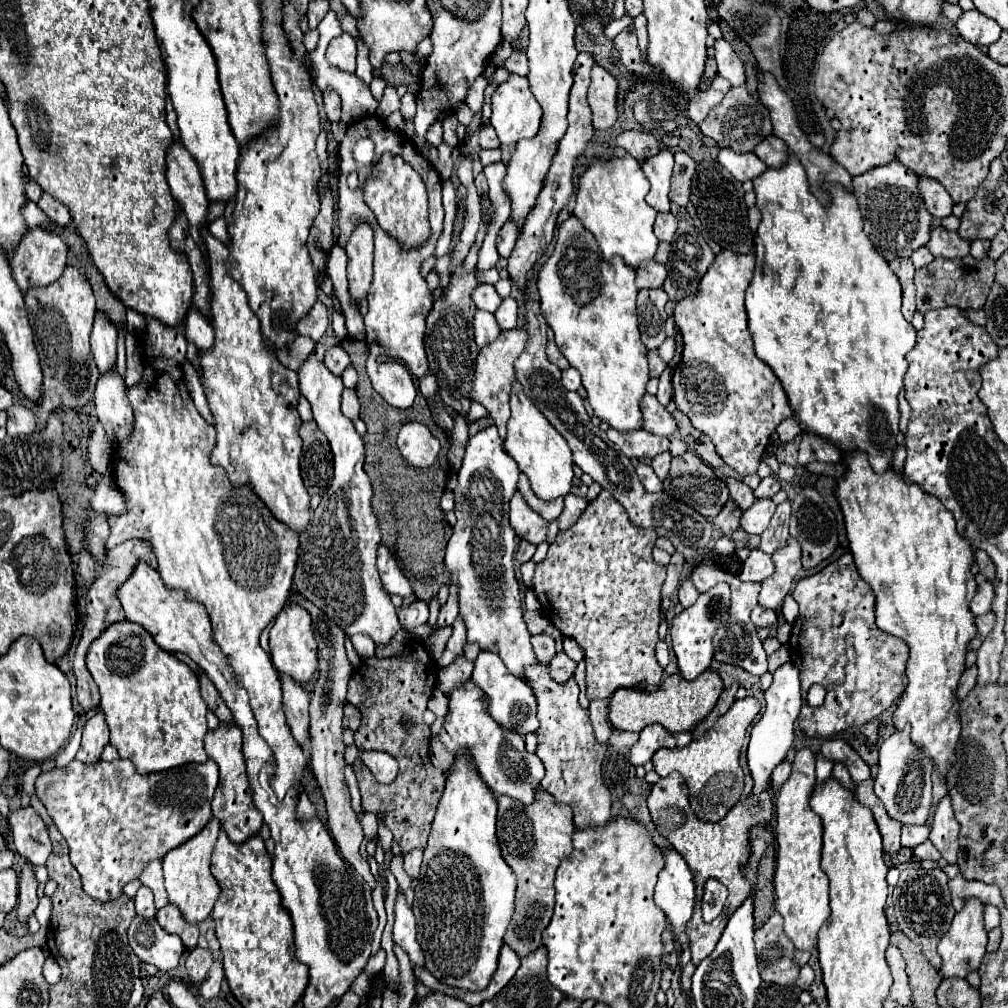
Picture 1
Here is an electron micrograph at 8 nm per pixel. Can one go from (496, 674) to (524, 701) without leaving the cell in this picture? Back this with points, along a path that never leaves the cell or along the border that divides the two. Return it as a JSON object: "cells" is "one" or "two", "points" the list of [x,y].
{"cells":"one","points":[[514,692]]}

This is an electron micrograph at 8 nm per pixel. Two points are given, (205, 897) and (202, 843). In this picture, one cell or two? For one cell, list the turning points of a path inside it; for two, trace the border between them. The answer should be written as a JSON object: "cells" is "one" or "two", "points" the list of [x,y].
{"cells":"one","points":[[203,869]]}

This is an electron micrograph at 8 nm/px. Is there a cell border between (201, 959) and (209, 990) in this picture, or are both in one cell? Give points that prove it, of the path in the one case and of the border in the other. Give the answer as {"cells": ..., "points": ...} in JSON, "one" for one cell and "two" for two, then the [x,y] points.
{"cells":"two","points":[[197,989],[198,987],[201,987],[201,984],[205,981],[206,975],[208,975],[215,958]]}

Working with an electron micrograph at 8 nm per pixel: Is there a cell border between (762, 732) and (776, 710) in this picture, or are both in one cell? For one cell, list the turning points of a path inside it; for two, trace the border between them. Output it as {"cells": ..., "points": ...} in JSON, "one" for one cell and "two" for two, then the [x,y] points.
{"cells":"one","points":[[773,721]]}

